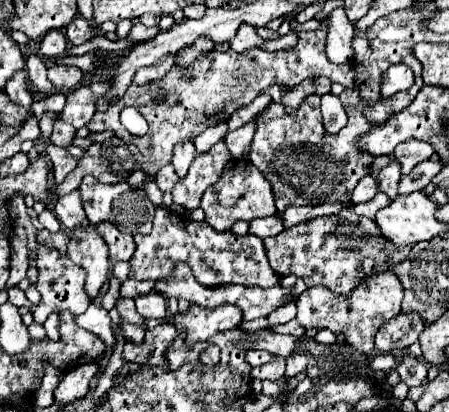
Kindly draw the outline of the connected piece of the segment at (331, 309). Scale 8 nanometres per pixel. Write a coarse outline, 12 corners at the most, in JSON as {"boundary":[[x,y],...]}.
{"boundary":[[394,271],[350,295],[310,287],[298,299],[304,329],[342,333],[358,353],[374,351],[378,329],[400,313]]}

